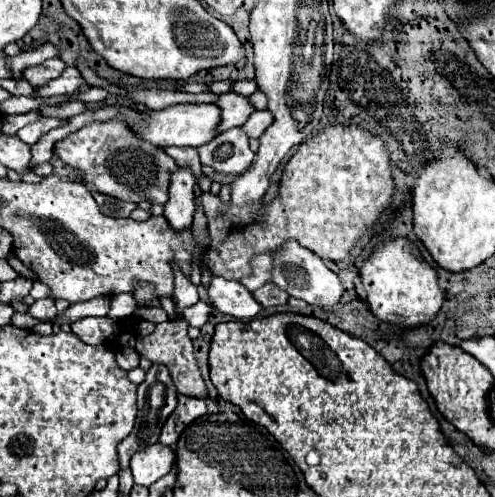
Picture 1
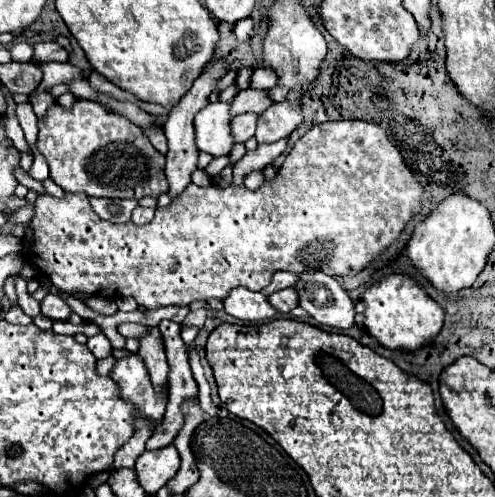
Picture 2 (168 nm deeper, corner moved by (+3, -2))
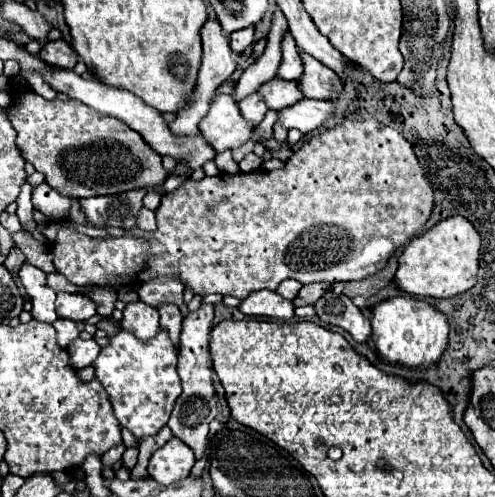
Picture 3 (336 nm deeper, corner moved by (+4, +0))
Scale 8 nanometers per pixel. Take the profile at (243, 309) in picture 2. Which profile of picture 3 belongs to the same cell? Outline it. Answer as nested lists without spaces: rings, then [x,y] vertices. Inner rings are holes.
[[[258,290],[250,294],[246,300],[242,300],[240,312],[248,316],[264,316],[264,318],[276,318],[276,320],[294,318],[292,302],[272,290]]]

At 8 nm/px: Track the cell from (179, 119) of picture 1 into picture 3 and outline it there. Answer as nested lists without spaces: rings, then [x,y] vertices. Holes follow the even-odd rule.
[[[216,96],[210,106],[208,116],[200,122],[200,132],[216,152],[224,152],[226,148],[238,148],[248,142],[254,134],[256,126],[242,118],[238,104],[232,96]]]

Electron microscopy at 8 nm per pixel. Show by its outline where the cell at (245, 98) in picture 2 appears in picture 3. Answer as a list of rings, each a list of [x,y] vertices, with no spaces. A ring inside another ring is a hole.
[[[274,78],[266,84],[262,84],[258,88],[258,94],[262,94],[268,108],[274,108],[274,110],[284,110],[284,108],[294,106],[296,102],[304,100],[304,94],[300,92],[298,82],[296,80],[288,82],[282,78]]]

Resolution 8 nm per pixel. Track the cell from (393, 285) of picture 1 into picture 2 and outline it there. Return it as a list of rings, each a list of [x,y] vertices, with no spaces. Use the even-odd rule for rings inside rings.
[[[387,274],[383,276],[377,284],[369,286],[363,294],[363,304],[365,304],[365,328],[371,336],[377,338],[377,342],[385,348],[393,348],[393,350],[417,350],[419,346],[423,346],[425,342],[431,342],[435,338],[435,334],[439,334],[441,326],[443,326],[443,308],[411,278],[405,274]]]

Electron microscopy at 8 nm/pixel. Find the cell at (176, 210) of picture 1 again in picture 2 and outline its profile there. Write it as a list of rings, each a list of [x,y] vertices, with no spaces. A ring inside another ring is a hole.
[[[213,60],[205,70],[203,74],[193,82],[191,90],[171,108],[169,112],[169,118],[163,126],[165,130],[165,136],[167,136],[167,142],[169,142],[169,152],[167,152],[167,164],[165,164],[165,176],[167,176],[167,182],[169,182],[169,198],[175,200],[177,196],[181,196],[181,192],[191,184],[191,174],[193,170],[197,168],[197,146],[195,146],[195,128],[193,128],[193,116],[203,108],[207,106],[207,98],[209,94],[215,90],[215,82],[227,72],[227,66],[223,60]]]

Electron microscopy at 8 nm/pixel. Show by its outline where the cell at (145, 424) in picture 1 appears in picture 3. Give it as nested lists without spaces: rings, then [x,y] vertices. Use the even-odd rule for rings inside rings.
[[[142,300],[126,304],[124,318],[120,324],[122,324],[122,328],[136,334],[136,338],[140,338],[140,340],[150,340],[160,332],[158,310]]]

